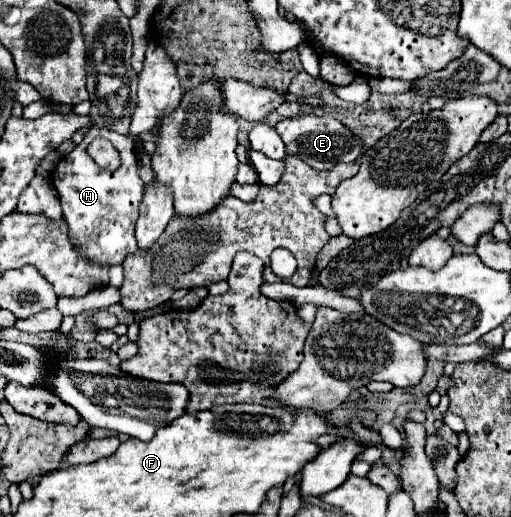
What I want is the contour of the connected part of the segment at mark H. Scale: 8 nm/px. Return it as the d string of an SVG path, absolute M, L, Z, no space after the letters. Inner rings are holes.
M91 127L85 133L83 143L65 155L51 171L51 181L57 189L63 207L63 219L69 225L71 239L89 261L119 265L127 255L137 251L135 219L139 215L139 203L143 197L143 181L137 173L135 143L129 137L119 135L107 127ZM95 137L105 137L117 147L123 165L115 173L99 169L97 163L87 155L87 145Z

